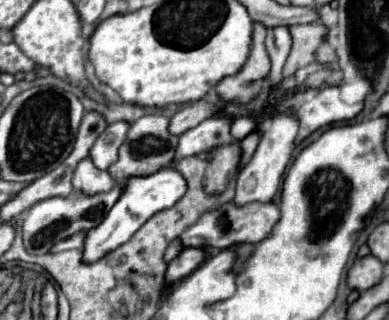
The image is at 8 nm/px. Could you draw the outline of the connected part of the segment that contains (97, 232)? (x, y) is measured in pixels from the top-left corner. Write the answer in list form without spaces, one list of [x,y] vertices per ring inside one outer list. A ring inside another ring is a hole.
[[[170,167],[164,171],[156,171],[152,175],[130,177],[120,199],[108,211],[104,221],[100,225],[92,227],[90,231],[86,231],[86,239],[84,239],[84,247],[82,247],[82,261],[94,263],[94,261],[102,259],[104,255],[108,255],[110,251],[114,251],[116,247],[120,247],[122,243],[126,243],[156,211],[172,207],[176,203],[176,199],[180,199],[180,195],[184,195],[184,191],[186,191],[184,177]]]

